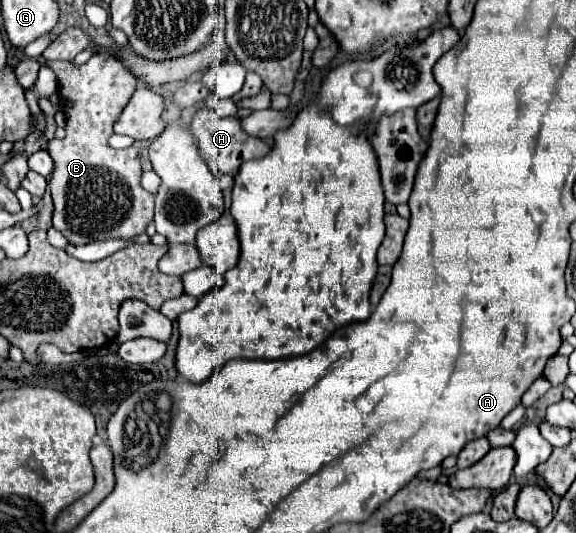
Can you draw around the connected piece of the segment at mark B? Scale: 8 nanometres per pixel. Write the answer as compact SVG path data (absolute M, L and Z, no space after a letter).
M97 53L81 67L75 67L63 61L49 61L47 65L55 71L59 79L59 95L65 101L65 115L67 115L65 139L54 138L47 145L47 151L55 163L55 169L49 181L53 205L55 205L53 227L59 229L67 237L67 241L73 245L103 241L111 237L129 239L143 233L147 223L153 221L153 197L139 185L141 173L143 173L139 151L147 149L149 145L131 145L127 149L111 149L107 145L107 137L113 133L113 123L117 121L121 111L129 103L137 87L137 79L125 69L121 61L117 61L109 53Z

